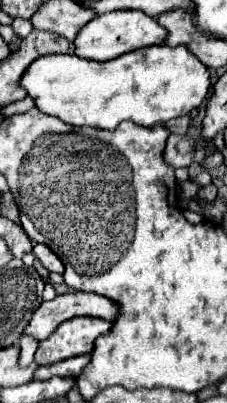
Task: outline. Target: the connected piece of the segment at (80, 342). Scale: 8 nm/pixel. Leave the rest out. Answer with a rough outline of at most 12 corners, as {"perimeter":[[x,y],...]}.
{"perimeter":[[68,319],[40,341],[36,363],[52,365],[92,351],[112,323]]}

